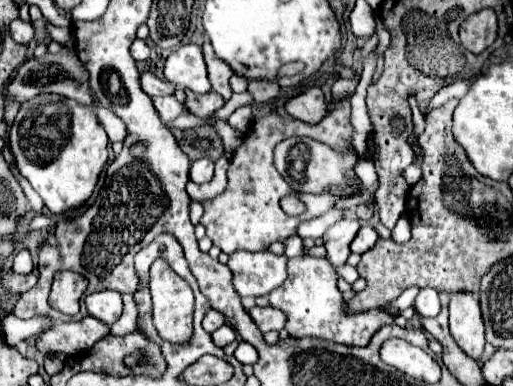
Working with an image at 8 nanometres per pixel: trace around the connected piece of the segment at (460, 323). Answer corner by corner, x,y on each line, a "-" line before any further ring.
456,292
450,298
450,334
456,344
472,360
480,360
484,352
484,322
480,314
478,294

